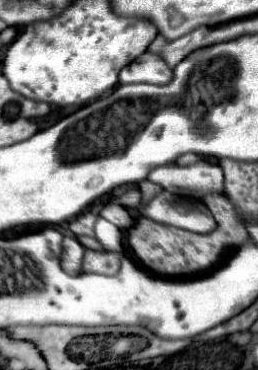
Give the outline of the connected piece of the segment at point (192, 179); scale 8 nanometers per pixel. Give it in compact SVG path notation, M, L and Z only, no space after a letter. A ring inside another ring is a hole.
M199 161L185 167L177 163L161 165L149 173L149 179L167 191L193 193L197 197L223 191L223 171L217 163L209 161Z

